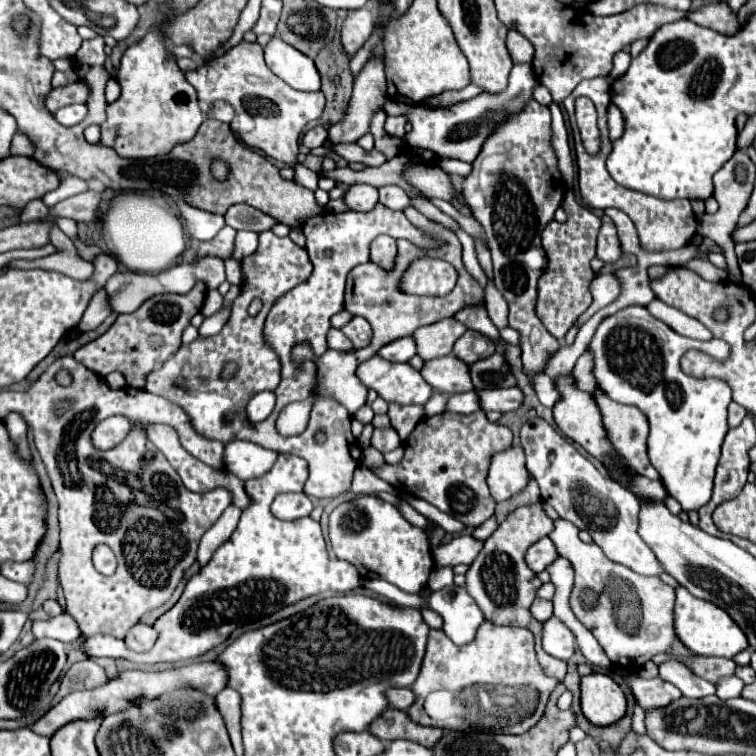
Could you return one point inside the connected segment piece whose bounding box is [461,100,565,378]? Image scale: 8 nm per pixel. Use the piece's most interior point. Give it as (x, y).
(515, 187)

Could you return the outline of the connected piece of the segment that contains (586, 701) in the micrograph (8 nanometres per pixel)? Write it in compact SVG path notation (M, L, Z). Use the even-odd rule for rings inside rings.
M589 674L581 680L581 710L589 722L609 726L627 712L627 698L607 674Z

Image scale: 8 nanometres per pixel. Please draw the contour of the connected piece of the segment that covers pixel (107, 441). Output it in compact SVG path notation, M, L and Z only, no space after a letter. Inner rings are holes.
M113 416L99 422L93 430L93 446L99 450L109 450L111 446L119 444L127 432L131 430L131 422L125 416Z

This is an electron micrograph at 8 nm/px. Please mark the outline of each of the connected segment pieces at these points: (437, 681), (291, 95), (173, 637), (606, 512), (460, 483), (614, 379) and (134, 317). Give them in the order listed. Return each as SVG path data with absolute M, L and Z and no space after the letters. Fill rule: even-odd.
M483 622L477 638L467 646L455 646L445 638L443 630L431 630L427 640L427 654L419 672L419 678L411 686L415 692L415 704L407 710L409 716L425 726L435 726L429 722L427 712L423 708L425 696L432 692L450 691L450 701L460 700L463 688L479 686L477 696L477 728L493 728L503 734L523 734L533 728L549 700L549 694L559 684L557 678L549 678L535 656L533 634L525 628L515 626L495 626Z
M239 42L235 48L231 48L225 56L199 66L193 72L185 74L189 84L197 90L199 100L205 100L209 106L217 100L225 100L235 108L235 118L231 120L231 132L249 148L257 148L261 152L265 152L269 158L285 162L292 165L295 170L294 180L310 190L318 189L319 174L307 168L297 161L299 154L299 136L303 132L303 128L307 126L309 120L317 120L323 114L325 108L325 98L321 92L297 92L291 86L287 86L285 82L281 82L267 66L263 60L263 48L259 44L249 44L249 42Z
M279 454L267 474L245 482L253 506L243 510L237 530L215 552L211 562L187 582L179 602L153 624L159 632L157 652L161 662L197 658L225 642L235 628L265 618L287 604L323 592L345 594L361 584L355 566L329 558L317 520L299 518L285 522L275 518L269 510L277 494L303 492L307 474L309 470L303 458Z
M529 418L521 426L521 446L527 456L527 470L537 480L541 500L545 504L553 506L561 518L573 522L577 528L587 530L593 542L599 544L605 556L613 562L619 562L643 576L659 576L663 572L657 556L653 556L649 546L637 534L639 500L633 492L613 482L609 476L603 476L543 418Z
M481 410L467 416L447 412L425 416L407 436L403 460L399 464L371 468L371 472L395 486L399 494L423 498L465 526L475 528L493 516L497 504L485 482L489 460L495 452L509 448L511 440L511 430L503 424L489 422Z
M631 306L631 308L619 310L617 314L605 318L601 322L601 326L597 328L593 340L589 342L589 348L595 354L595 370L593 372L595 372L597 384L613 400L617 400L621 404L633 404L641 412L645 412L649 426L651 426L649 442L647 442L649 460L653 466L657 466L657 472L661 474L661 480L663 480L669 496L673 496L683 506L685 512L699 510L701 506L705 506L711 498L713 476L715 476L717 460L721 456L721 444L723 444L723 438L729 430L727 406L731 402L731 388L719 378L691 378L691 376L687 376L681 370L679 360L687 350L701 350L711 356L717 356L717 358L725 358L729 352L727 350L729 346L717 338L701 342L701 340L679 336L661 320L651 318L645 308Z
M195 284L189 294L153 296L143 302L133 314L117 316L115 324L105 334L81 346L73 356L77 362L87 366L91 372L97 372L99 376L107 376L109 372L121 372L127 380L127 386L144 389L147 374L161 366L163 360L171 358L171 354L175 354L181 346L181 334L189 326L191 318L201 310L205 294L207 286Z

